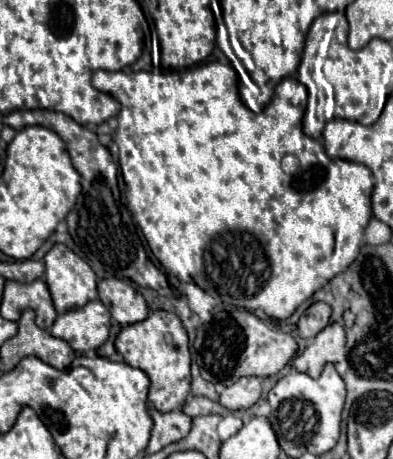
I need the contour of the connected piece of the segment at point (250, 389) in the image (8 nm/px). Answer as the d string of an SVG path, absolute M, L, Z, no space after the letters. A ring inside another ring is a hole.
M247 376L227 386L221 392L219 402L229 410L245 410L245 408L251 408L259 400L259 396L261 396L261 378Z

